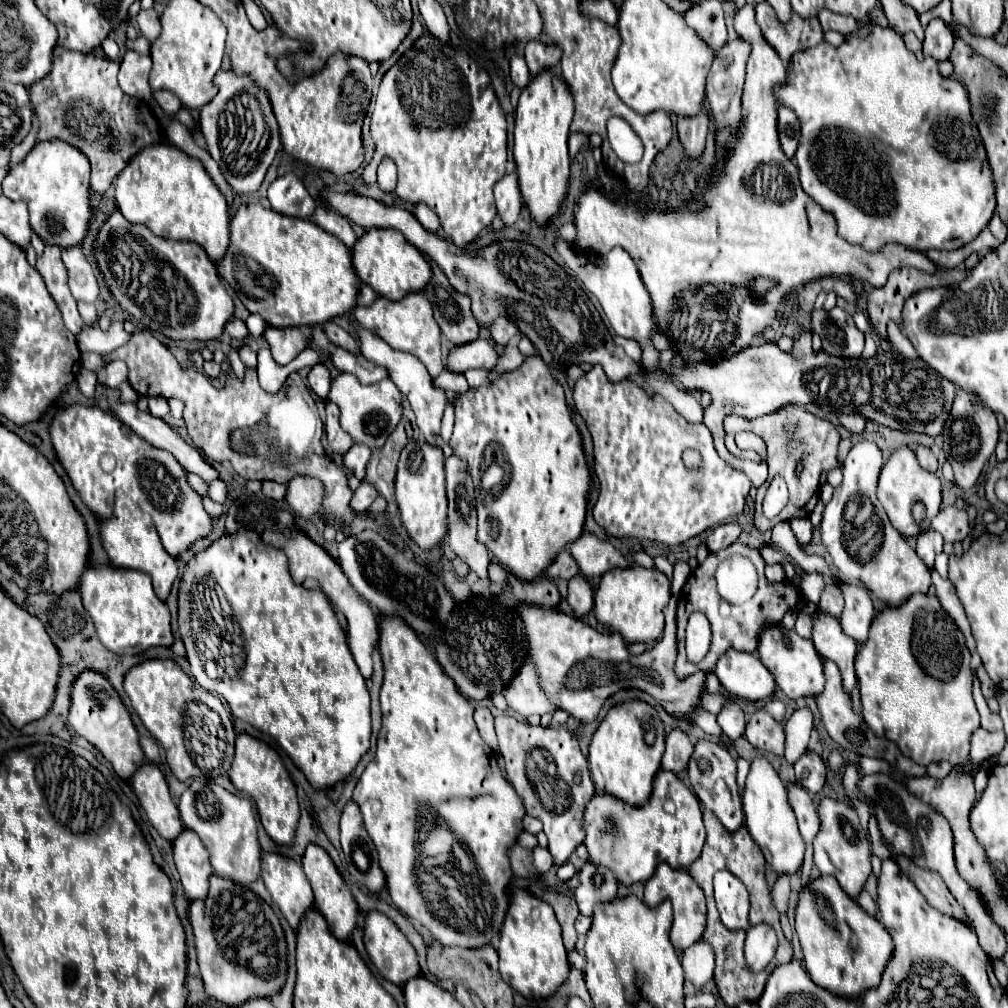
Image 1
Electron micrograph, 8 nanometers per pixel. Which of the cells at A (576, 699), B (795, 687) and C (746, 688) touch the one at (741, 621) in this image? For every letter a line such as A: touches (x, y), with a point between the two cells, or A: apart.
A: touches (676, 648)
B: touches (761, 634)
C: touches (731, 648)

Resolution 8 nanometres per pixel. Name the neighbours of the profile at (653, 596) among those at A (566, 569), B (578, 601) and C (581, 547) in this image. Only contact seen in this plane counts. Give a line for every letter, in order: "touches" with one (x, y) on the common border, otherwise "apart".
A: apart
B: touches (592, 600)
C: touches (612, 567)

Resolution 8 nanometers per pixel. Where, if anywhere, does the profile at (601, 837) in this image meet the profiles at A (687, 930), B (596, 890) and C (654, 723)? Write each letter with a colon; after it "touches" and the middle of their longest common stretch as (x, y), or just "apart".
A: touches (669, 865)
B: touches (607, 867)
C: touches (627, 802)

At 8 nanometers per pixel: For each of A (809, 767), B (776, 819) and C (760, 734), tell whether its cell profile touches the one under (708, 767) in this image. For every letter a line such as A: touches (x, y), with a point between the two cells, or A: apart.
A: apart
B: touches (742, 808)
C: apart

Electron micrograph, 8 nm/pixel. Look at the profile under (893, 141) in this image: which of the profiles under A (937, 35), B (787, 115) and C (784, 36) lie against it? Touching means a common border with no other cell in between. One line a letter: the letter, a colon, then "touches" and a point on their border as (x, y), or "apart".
A: touches (932, 58)
B: touches (799, 124)
C: touches (804, 50)

